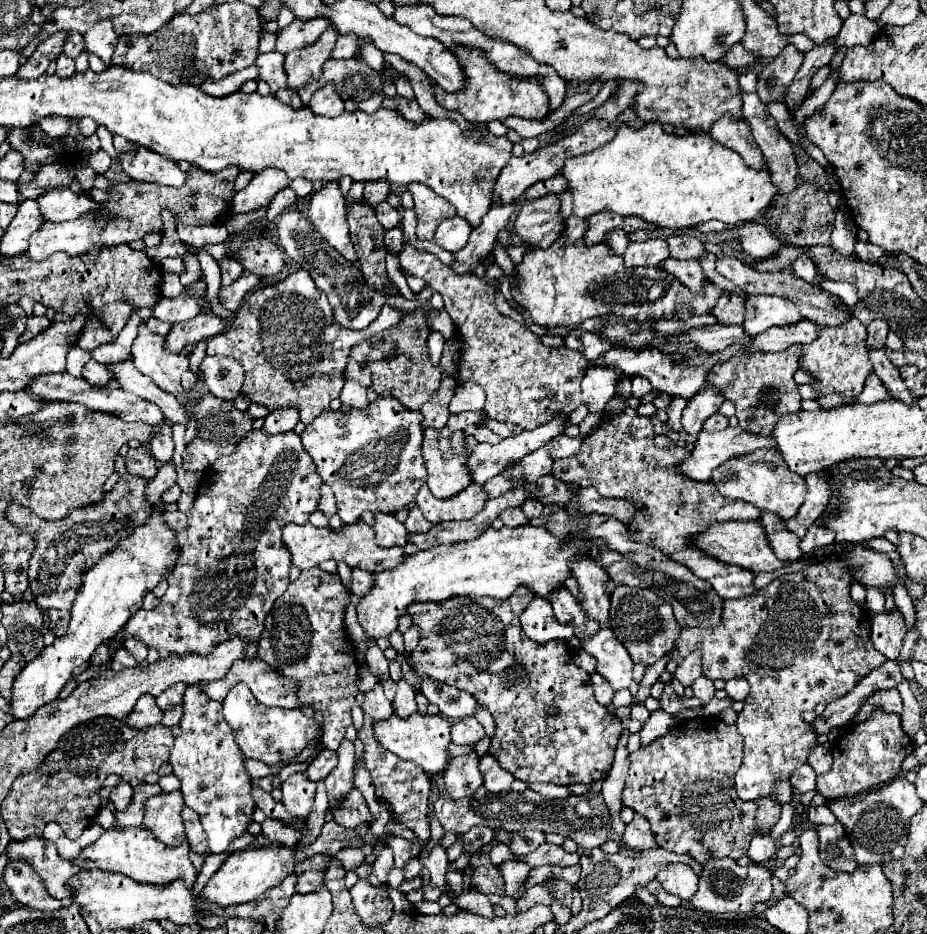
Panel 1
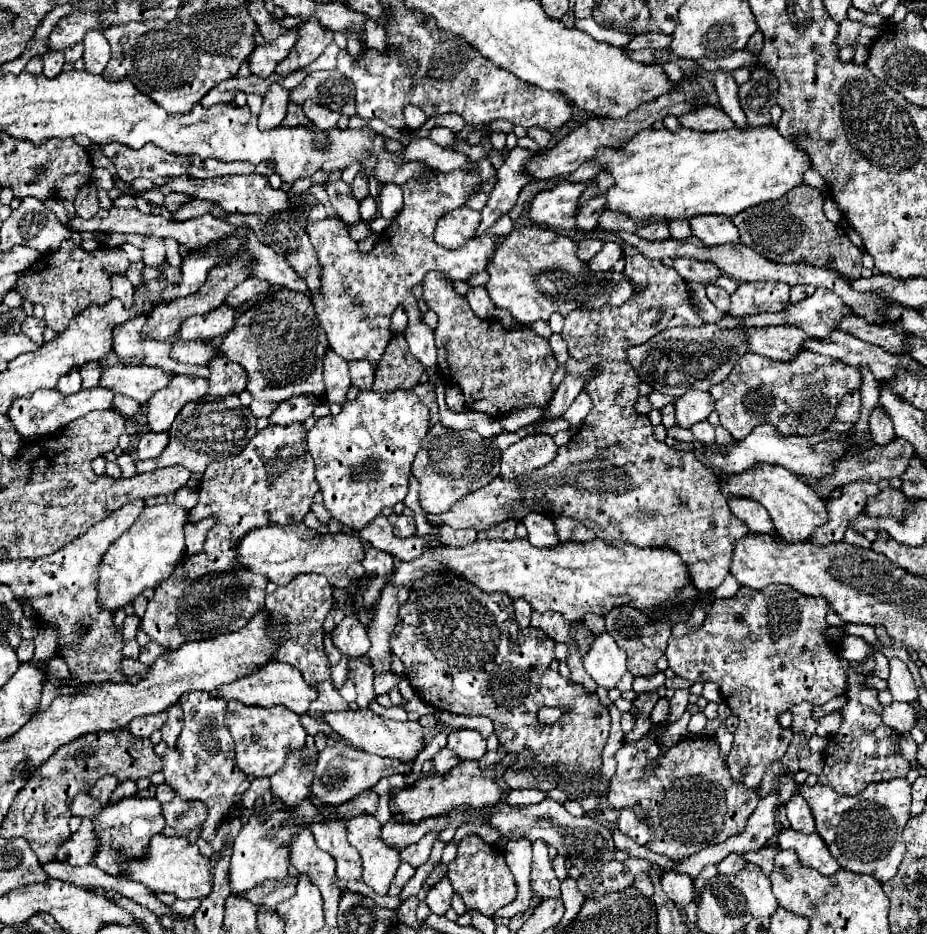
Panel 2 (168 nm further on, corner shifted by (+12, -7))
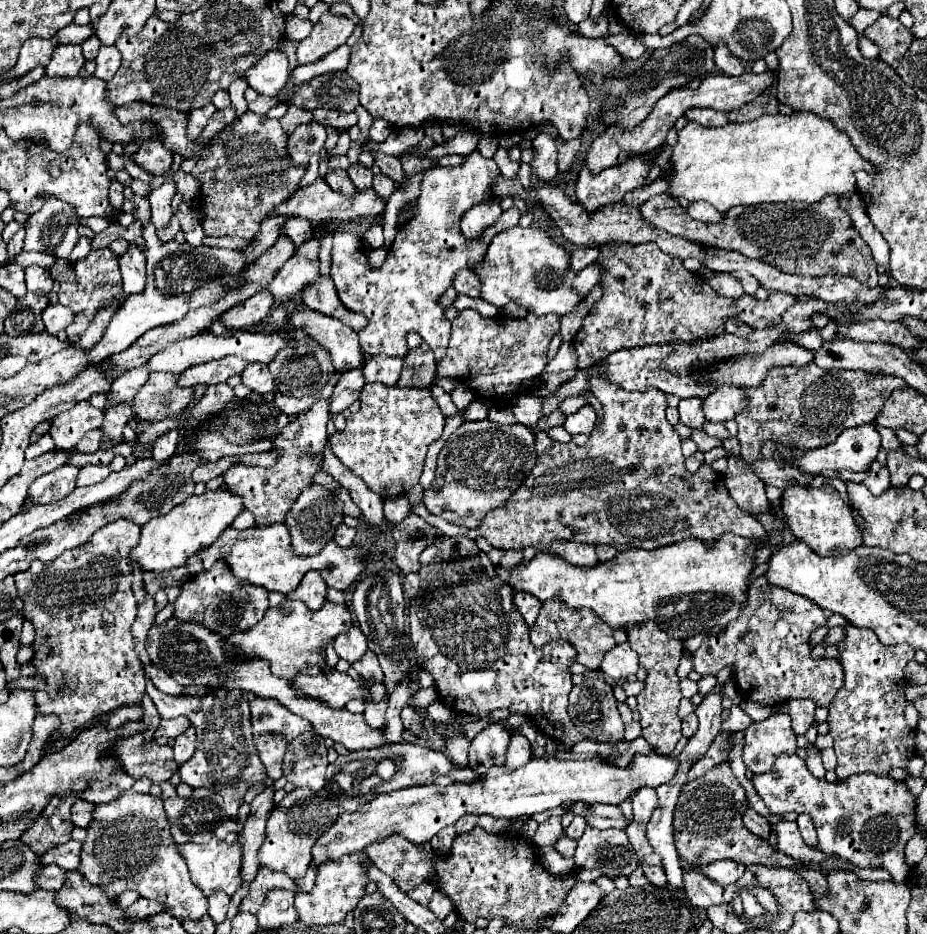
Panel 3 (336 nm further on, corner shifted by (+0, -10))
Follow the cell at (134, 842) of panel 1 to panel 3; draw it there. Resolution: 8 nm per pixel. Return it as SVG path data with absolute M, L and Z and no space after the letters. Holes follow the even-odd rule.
M213 837L205 845L185 843L185 845L181 845L181 853L187 861L193 881L201 887L201 891L205 895L211 895L213 891L227 891L227 895L233 895L241 887L241 883L243 883L243 879L241 879L241 857L243 857L241 837L237 837L233 843L225 843L217 837Z

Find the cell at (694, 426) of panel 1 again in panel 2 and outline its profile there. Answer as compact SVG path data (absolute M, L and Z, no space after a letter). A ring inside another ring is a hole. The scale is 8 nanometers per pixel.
M689 390L685 396L675 400L677 426L691 428L693 424L705 420L713 410L715 410L715 404L713 404L713 398L709 396L709 392Z

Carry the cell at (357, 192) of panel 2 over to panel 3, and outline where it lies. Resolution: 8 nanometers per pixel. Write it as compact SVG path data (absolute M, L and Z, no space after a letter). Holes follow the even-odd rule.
M353 163L353 165L347 169L347 173L349 173L351 183L353 183L359 191L365 191L365 189L369 189L369 187L373 185L373 183L371 183L371 179L373 179L371 169L363 167L361 163Z

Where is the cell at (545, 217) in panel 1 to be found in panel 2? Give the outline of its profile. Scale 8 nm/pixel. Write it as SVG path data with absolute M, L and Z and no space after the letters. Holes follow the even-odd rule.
M561 182L549 192L539 192L527 212L527 218L535 226L549 230L571 230L575 224L577 198L587 188L587 184Z

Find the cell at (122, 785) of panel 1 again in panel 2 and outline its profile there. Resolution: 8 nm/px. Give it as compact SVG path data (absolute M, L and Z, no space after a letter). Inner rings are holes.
M103 776L101 780L97 780L97 784L91 788L89 794L93 794L105 806L109 802L115 786L117 786L117 778L115 776Z

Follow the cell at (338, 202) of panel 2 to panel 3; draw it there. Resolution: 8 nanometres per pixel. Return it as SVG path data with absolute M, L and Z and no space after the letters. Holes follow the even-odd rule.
M333 169L325 175L325 181L331 189L335 191L343 191L343 195L353 195L353 191L357 191L353 187L353 183L349 183L349 175L345 169Z

